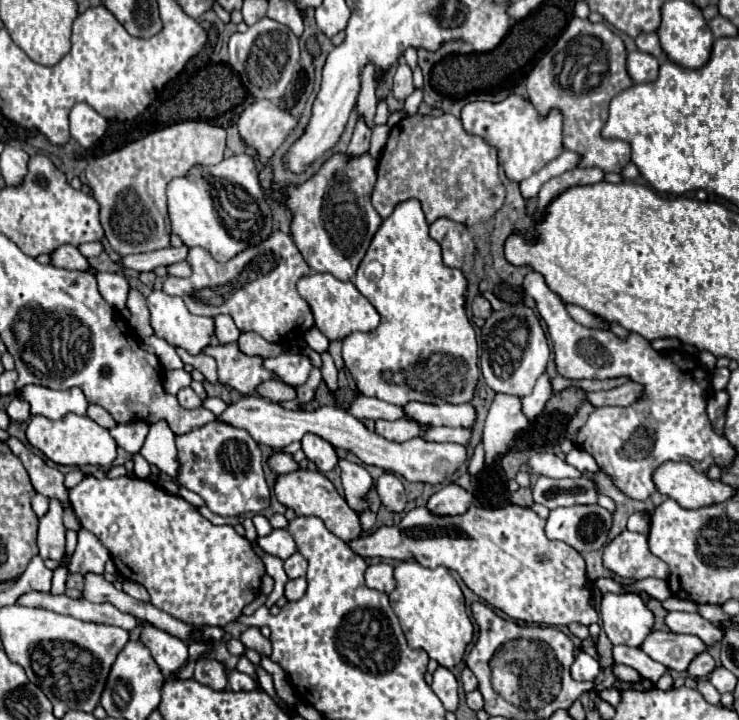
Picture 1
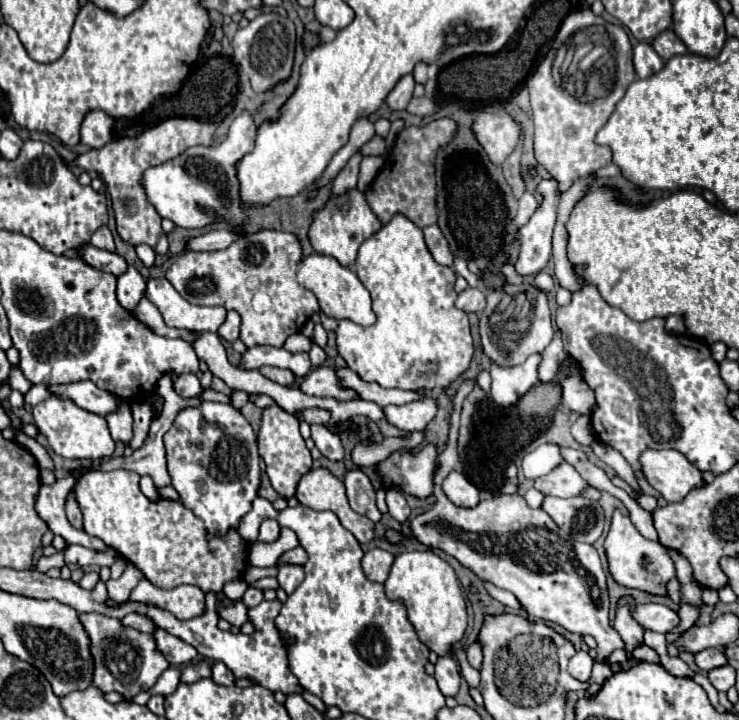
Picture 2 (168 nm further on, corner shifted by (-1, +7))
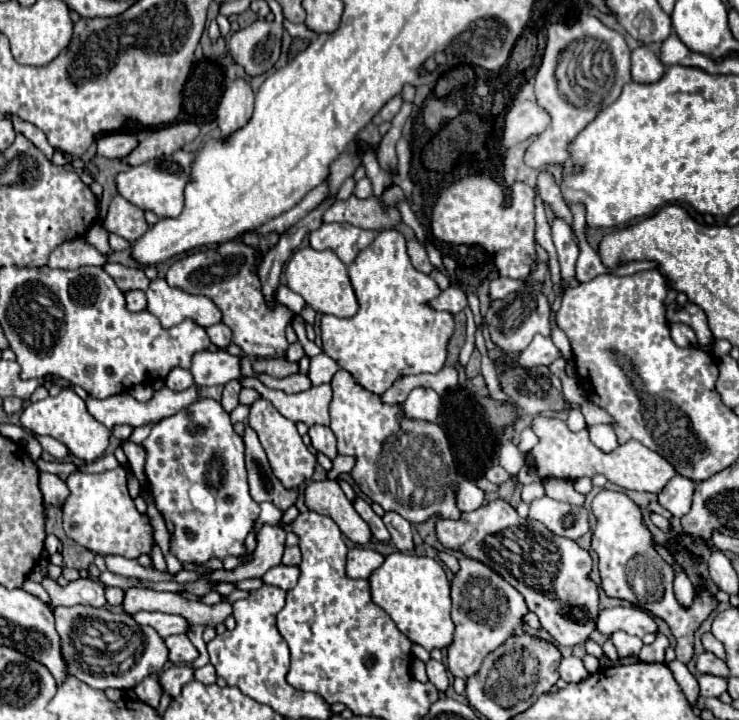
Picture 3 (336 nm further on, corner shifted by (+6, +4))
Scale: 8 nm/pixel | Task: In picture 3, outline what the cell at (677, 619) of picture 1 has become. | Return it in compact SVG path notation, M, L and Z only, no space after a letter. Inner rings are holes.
M612 607L604 609L598 615L596 629L604 635L612 635L614 631L626 631L630 635L646 635L646 633L656 633L656 623L654 619L636 607Z

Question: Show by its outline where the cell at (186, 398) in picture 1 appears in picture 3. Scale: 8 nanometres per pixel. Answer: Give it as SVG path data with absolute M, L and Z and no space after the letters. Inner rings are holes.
M180 367L172 369L172 371L168 373L168 377L166 377L166 385L168 385L170 389L174 389L174 391L184 391L184 389L188 389L192 383L194 383L194 381L192 381L190 371L188 371L188 369L180 369Z

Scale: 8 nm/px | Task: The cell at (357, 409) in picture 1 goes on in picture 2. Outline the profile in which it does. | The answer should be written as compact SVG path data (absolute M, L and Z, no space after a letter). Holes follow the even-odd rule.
M319 366L311 370L303 378L301 390L317 398L339 398L339 402L351 402L351 398L359 398L359 394L355 394L355 390L347 390L347 386L339 382L335 370L327 366Z

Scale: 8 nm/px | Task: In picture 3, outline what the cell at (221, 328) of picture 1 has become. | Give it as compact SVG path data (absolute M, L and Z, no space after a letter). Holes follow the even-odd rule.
M216 323L212 327L206 329L208 331L208 337L210 341L218 347L218 349L224 349L230 345L230 339L232 339L232 331L224 325L224 323Z

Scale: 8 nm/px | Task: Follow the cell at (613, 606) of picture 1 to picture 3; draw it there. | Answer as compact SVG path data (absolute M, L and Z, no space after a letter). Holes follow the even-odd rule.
M616 631L612 637L612 643L618 651L620 657L632 657L632 655L638 655L640 649L642 649L642 639L640 637L634 637L634 635L628 635L624 631Z

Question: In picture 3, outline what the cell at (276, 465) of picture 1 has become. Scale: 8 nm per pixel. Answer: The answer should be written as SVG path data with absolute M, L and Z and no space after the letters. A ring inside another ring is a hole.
M258 399L252 409L250 409L250 417L248 417L248 425L258 433L260 443L268 455L270 467L274 471L274 475L280 479L280 483L288 489L294 489L298 485L302 485L306 479L312 477L314 473L314 465L316 465L316 457L308 451L308 447L304 445L300 433L296 431L296 423L286 419L284 415L278 413L278 409L266 401L266 399Z

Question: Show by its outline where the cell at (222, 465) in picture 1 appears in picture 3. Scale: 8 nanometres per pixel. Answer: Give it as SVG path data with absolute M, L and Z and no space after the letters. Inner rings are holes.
M198 399L188 409L152 425L142 447L146 451L144 473L154 505L174 525L170 539L172 555L180 563L192 565L204 565L210 559L224 559L228 555L246 555L244 541L254 527L260 507L248 491L242 437L234 433L222 405L214 399ZM194 483L204 485L214 495L214 513L202 513L190 503L188 489Z

